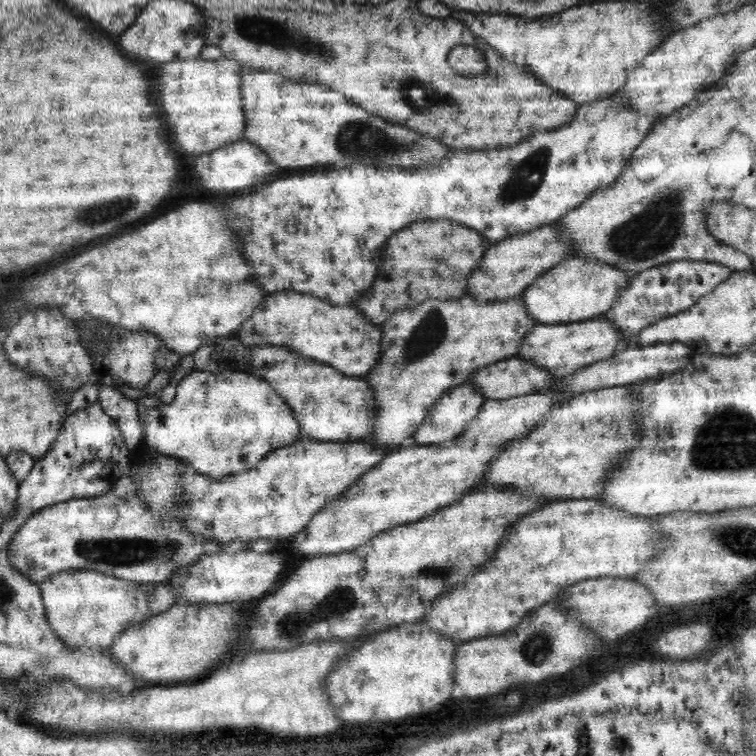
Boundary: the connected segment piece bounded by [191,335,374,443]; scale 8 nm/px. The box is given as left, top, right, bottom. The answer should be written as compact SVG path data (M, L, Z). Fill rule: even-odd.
M238 335L204 344L191 355L195 363L193 370L240 371L262 377L292 407L302 427L303 438L327 443L356 442L374 432L374 389L366 378L342 374L334 367L308 359L288 347L244 345Z

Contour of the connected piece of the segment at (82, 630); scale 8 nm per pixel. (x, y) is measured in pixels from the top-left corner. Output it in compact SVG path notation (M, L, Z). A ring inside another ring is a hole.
M88 569L53 574L40 588L46 621L70 649L109 648L122 632L144 624L176 603L176 591L170 581L133 583Z

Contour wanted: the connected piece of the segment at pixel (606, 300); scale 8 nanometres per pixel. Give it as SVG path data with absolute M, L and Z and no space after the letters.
M573 257L546 270L519 298L535 324L577 323L608 312L627 288L630 278L626 271L614 265Z

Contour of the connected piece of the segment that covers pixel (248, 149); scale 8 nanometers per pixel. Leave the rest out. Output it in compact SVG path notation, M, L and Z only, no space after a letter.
M240 140L226 148L218 148L212 154L208 152L204 156L198 156L194 160L194 170L202 178L204 188L220 190L220 192L224 192L224 190L232 192L232 190L242 190L248 186L265 184L270 181L272 176L276 176L280 172L280 168L272 164L270 157L266 156L258 146L254 146L246 140Z

